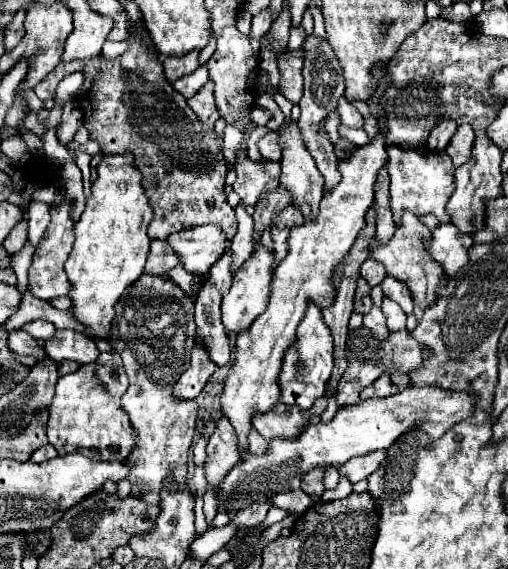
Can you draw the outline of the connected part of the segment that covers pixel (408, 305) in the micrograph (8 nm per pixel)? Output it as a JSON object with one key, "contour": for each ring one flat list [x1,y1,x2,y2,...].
{"contour":[[385,276,383,282,381,282,381,288,383,288,383,294,385,296,389,296,391,300,395,300,405,310,405,314,411,314,413,312,413,298,411,298,411,292,409,292,407,284,403,286,401,280,391,278,391,276]]}

